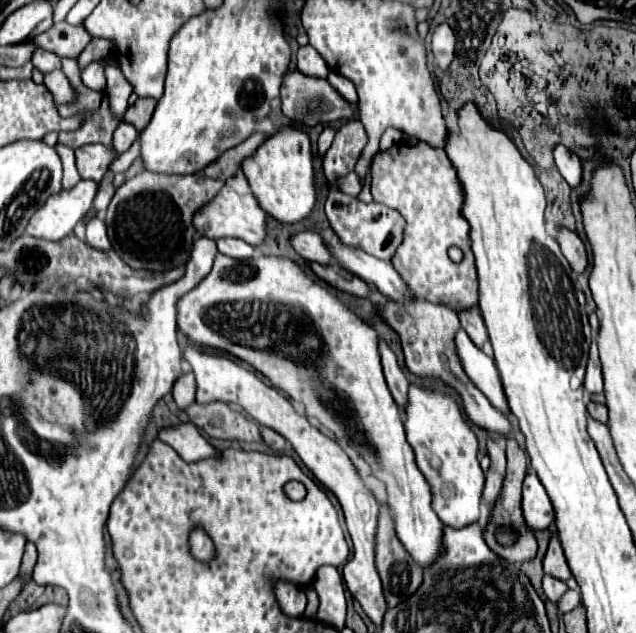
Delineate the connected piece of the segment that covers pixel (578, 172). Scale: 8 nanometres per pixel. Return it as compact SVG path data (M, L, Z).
M556 144L554 146L554 164L558 168L558 172L562 174L562 178L570 184L570 186L578 186L580 184L580 176L582 176L582 164L580 158L570 152L566 146Z

